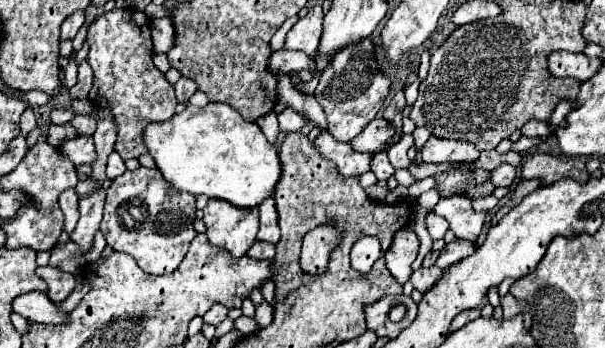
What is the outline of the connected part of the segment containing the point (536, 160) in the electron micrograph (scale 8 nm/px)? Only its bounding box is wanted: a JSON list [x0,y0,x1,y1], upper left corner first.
[521,153,589,185]

